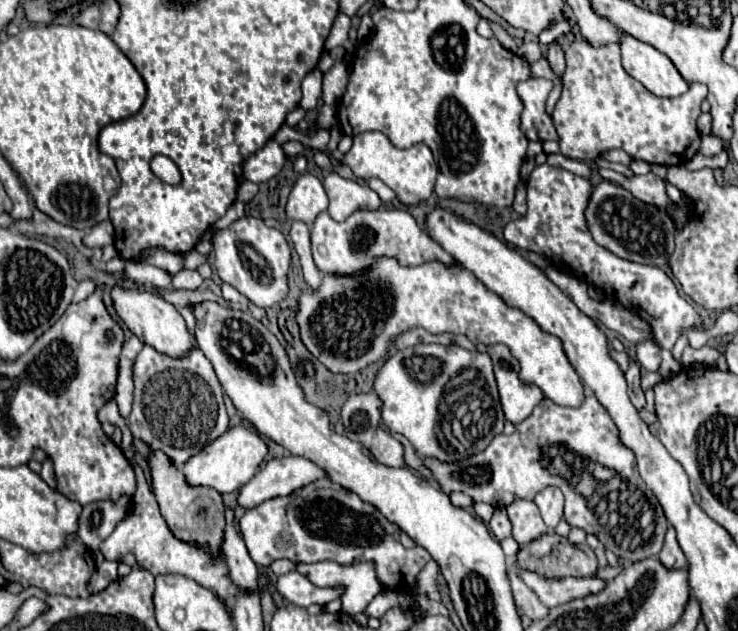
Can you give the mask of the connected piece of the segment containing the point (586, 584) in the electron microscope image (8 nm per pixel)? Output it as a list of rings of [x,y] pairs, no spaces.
[[[519,572],[523,582],[541,598],[541,602],[547,608],[555,608],[559,604],[565,604],[569,600],[577,600],[577,598],[585,598],[589,594],[597,594],[605,588],[605,584],[609,584],[607,580],[599,578],[597,574],[593,576],[585,576],[585,578],[563,578],[563,580],[553,580],[553,578],[545,578],[539,576],[535,572]]]

